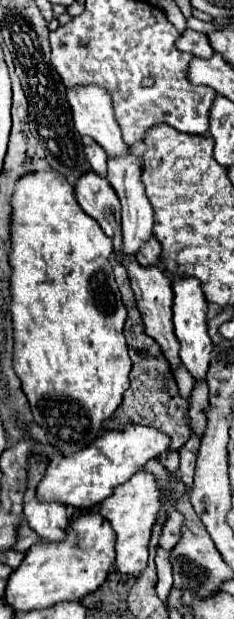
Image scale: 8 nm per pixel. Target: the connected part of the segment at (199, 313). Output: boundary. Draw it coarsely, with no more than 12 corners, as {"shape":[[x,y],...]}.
{"shape":[[198,279],[174,289],[174,333],[194,383],[206,377],[212,341]]}

